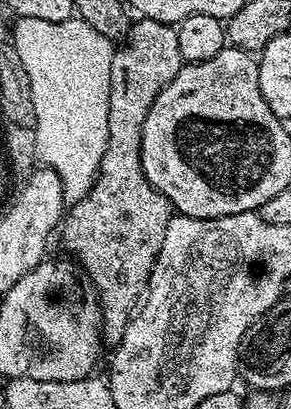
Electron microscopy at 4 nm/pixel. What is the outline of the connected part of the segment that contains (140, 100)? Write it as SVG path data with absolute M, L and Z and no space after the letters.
M144 18L132 25L127 39L114 51L111 62L107 150L103 150L103 162L91 190L83 198L72 201L59 228L59 240L61 236L70 252L68 255L85 267L97 291L97 300L101 303L99 327L104 339L108 343L110 340L113 346L125 337L129 321L149 291L151 270L159 258L163 234L167 234L167 226L175 214L173 203L147 180L147 174L143 172L141 139L143 122L147 122L155 98L182 67L174 25Z

